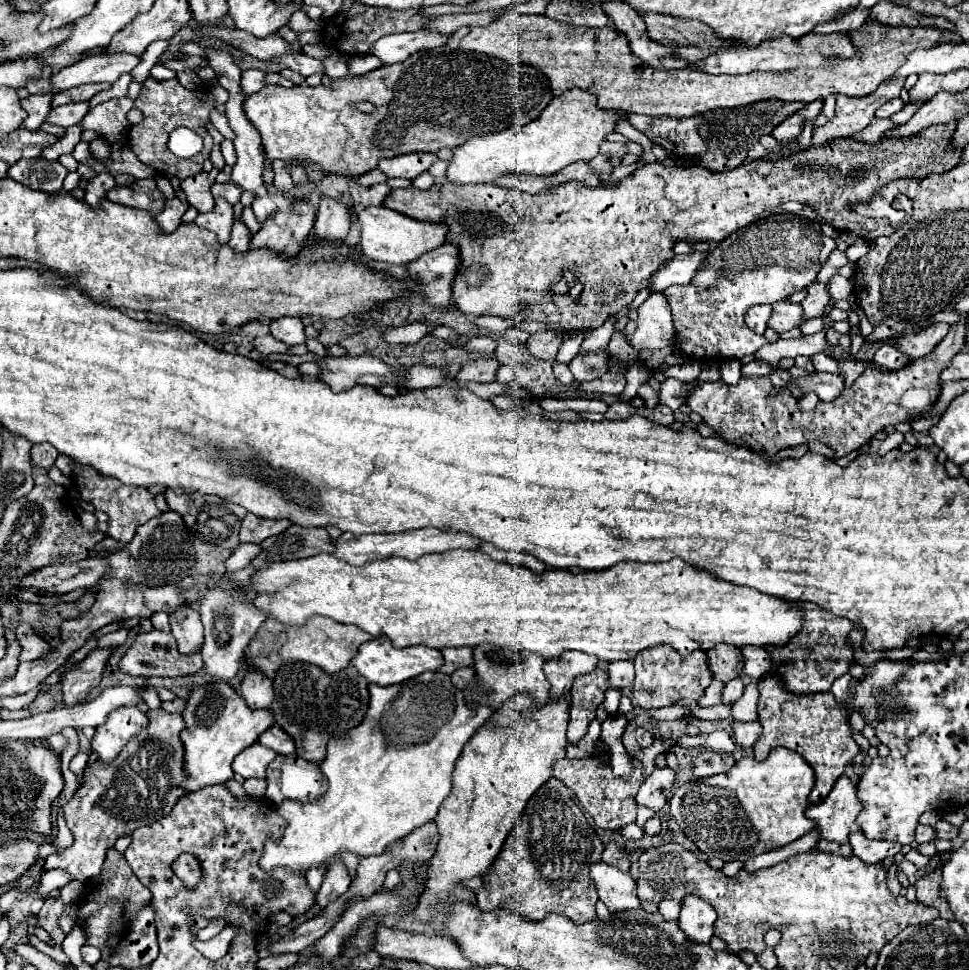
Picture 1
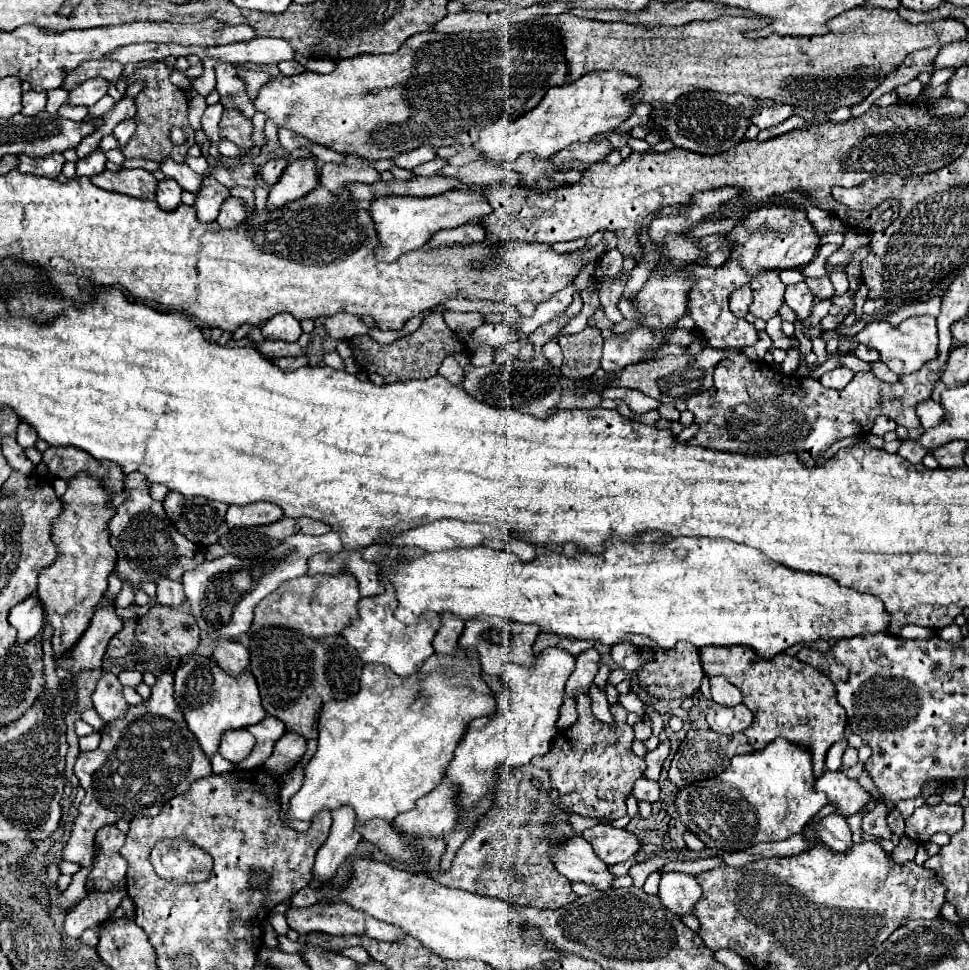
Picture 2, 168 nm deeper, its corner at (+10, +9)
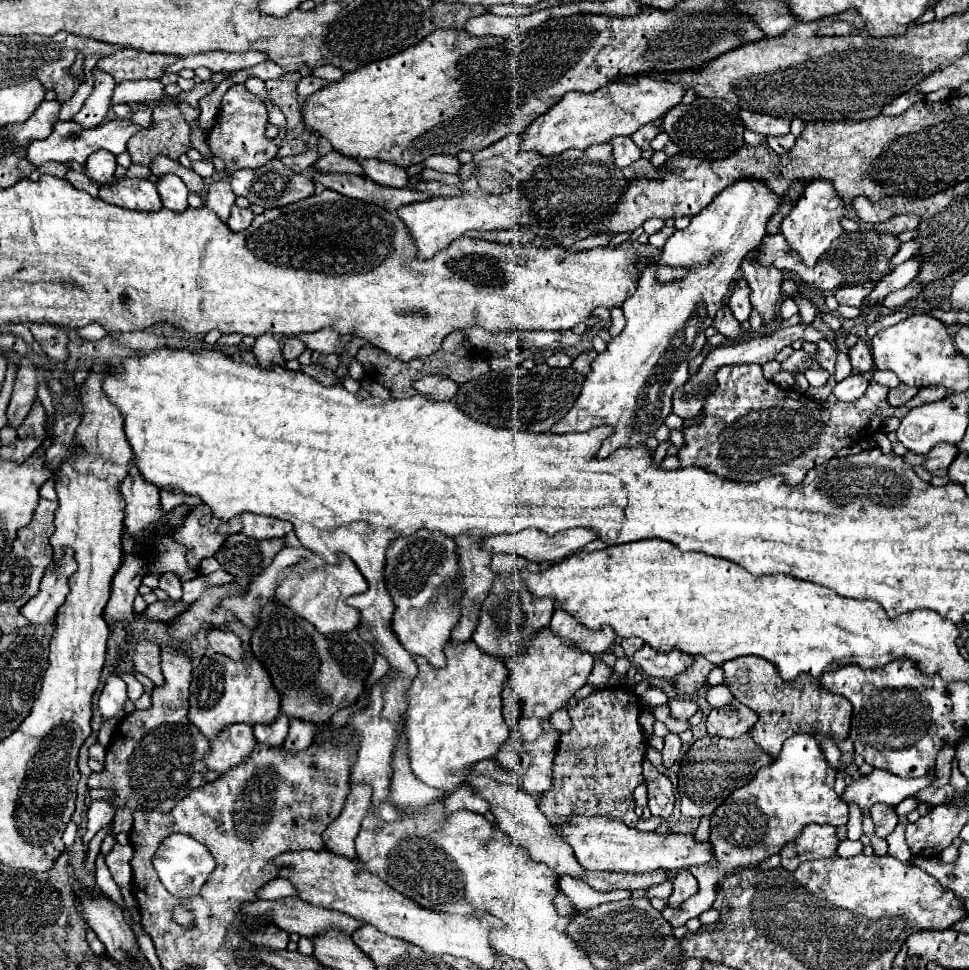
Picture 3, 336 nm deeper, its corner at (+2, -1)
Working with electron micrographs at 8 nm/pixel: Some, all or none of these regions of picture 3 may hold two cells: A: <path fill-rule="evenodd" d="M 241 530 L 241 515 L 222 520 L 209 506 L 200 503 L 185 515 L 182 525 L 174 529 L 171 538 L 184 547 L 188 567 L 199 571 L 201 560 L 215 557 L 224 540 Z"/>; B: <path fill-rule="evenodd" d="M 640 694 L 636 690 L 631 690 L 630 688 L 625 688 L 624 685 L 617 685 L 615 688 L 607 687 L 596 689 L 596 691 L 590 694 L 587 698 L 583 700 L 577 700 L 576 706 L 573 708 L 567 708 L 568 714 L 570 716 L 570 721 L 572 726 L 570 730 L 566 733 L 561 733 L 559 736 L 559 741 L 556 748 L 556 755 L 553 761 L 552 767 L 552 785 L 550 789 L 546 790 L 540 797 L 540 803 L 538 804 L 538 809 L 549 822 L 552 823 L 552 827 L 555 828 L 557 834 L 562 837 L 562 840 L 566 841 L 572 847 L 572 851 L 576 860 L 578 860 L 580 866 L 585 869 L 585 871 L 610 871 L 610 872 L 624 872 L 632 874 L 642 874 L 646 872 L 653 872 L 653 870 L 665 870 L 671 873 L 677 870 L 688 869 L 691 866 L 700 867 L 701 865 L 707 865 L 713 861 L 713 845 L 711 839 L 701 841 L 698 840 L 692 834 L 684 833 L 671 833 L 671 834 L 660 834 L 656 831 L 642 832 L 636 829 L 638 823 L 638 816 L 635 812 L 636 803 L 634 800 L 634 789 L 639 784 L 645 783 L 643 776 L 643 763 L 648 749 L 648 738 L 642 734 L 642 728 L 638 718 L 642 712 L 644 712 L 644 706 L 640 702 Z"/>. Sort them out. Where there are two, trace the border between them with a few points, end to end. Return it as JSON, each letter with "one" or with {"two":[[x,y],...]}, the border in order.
{"A":"one","B":{"two":[[552,823],[561,821],[567,815],[586,815],[619,819],[629,827],[635,828]]}}

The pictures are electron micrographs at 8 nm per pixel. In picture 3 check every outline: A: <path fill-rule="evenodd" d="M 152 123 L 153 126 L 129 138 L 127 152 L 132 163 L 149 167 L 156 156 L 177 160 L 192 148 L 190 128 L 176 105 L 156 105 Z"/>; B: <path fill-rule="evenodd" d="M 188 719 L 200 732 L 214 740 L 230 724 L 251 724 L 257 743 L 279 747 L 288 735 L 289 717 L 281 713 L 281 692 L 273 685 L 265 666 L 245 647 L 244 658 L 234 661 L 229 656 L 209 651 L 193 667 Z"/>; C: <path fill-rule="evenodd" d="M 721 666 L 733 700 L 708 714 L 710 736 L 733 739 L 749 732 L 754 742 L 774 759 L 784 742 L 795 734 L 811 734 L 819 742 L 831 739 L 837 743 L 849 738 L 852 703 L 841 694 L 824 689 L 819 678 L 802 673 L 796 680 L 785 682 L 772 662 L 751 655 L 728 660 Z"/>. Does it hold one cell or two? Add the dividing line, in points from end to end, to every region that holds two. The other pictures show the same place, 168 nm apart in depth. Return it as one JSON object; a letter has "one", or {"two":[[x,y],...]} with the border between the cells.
{"A":"one","B":{"two":[[281,713],[270,723],[257,723],[252,726]]},"C":{"two":[[733,697],[737,697],[758,716],[749,731]]}}

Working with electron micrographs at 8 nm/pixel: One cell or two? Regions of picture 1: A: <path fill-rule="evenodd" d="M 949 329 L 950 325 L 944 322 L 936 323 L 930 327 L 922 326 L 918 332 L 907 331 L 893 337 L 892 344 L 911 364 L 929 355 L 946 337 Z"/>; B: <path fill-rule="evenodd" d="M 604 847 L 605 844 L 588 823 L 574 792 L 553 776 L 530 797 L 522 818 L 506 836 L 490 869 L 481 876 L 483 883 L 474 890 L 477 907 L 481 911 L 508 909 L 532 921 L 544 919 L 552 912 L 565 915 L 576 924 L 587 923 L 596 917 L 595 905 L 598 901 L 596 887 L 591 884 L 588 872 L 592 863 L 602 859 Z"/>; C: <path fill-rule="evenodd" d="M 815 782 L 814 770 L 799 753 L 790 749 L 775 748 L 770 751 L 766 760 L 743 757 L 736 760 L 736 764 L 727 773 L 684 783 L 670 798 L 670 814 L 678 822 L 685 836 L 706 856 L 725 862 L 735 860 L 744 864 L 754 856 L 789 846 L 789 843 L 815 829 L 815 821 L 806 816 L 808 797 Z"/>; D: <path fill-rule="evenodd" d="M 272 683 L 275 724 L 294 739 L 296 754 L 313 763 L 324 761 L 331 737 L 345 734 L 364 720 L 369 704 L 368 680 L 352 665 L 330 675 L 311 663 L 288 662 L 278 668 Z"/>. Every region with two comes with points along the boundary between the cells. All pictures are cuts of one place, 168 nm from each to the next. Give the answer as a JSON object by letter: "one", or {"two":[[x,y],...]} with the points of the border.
{"A":"one","B":"one","C":"one","D":"one"}

